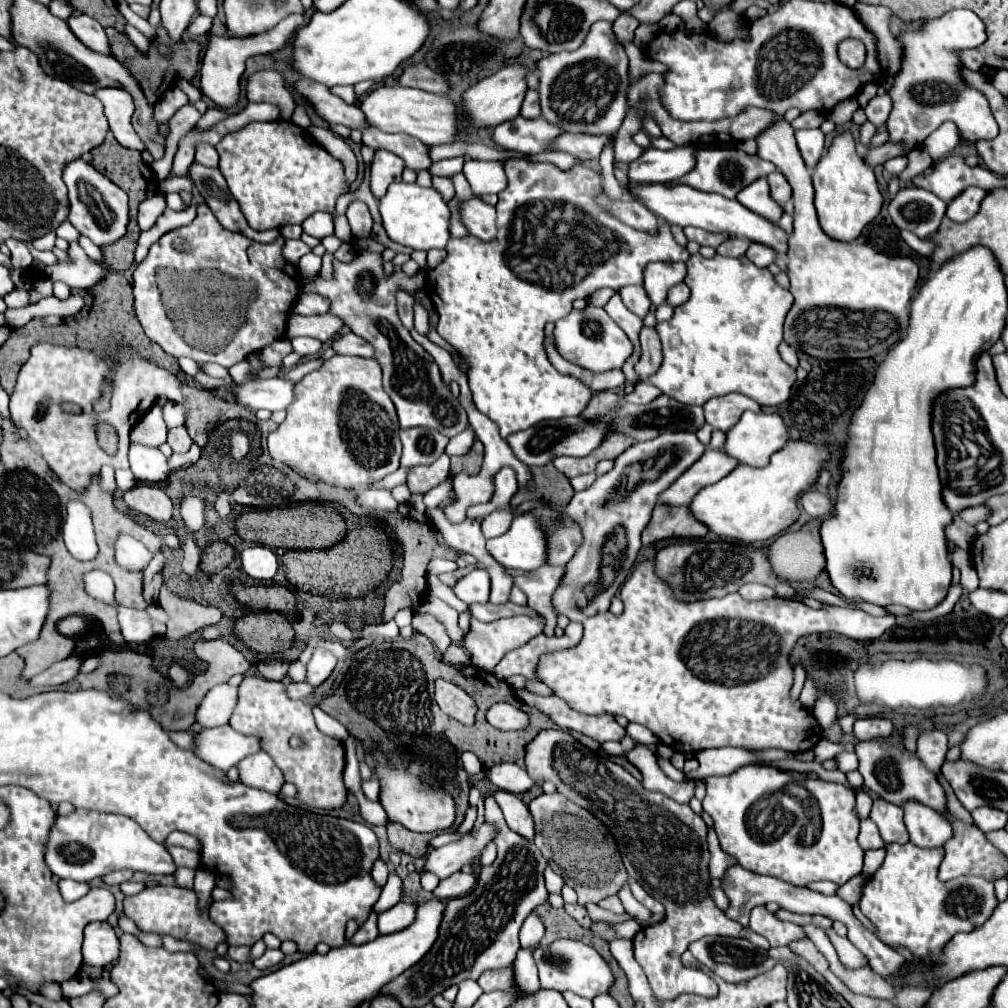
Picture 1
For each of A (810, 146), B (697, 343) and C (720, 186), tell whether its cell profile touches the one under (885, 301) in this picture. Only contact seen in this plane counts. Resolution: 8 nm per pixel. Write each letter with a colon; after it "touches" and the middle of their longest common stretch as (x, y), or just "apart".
A: touches (800, 153)
B: touches (787, 313)
C: touches (767, 161)

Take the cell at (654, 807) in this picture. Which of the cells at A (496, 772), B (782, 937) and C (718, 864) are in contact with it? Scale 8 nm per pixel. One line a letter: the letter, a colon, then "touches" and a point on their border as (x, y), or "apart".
A: touches (529, 775)
B: touches (761, 935)
C: touches (708, 850)

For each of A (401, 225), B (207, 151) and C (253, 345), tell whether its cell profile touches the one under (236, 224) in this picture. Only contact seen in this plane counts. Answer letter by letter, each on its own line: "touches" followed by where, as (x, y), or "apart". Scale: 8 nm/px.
A: apart
B: touches (205, 165)
C: touches (223, 225)

